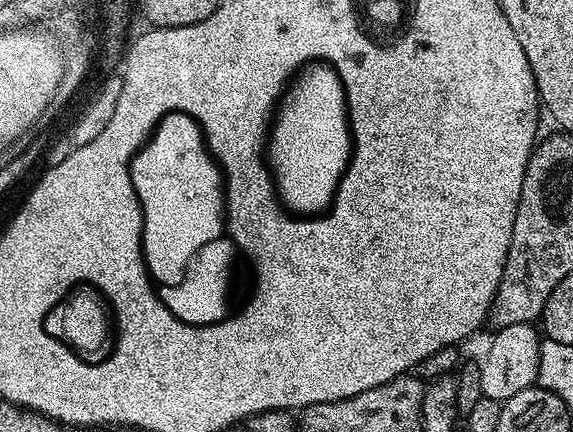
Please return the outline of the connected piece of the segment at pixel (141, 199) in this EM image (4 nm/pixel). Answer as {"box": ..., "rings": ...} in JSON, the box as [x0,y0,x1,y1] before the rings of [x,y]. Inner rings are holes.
{"box":[129,113,225,287],"rings":[[[173,113],[166,114],[164,118],[160,118],[158,126],[151,131],[150,138],[144,141],[143,145],[138,147],[134,158],[129,163],[129,177],[131,180],[131,189],[134,197],[137,199],[137,205],[143,209],[143,259],[147,265],[147,272],[151,275],[152,283],[158,284],[160,287],[177,286],[181,284],[182,278],[185,276],[186,268],[189,260],[192,260],[193,254],[199,248],[204,247],[211,240],[217,240],[225,230],[225,183],[223,181],[223,172],[219,168],[219,163],[211,157],[210,150],[203,136],[202,130],[198,124],[190,118],[188,114]]]}

